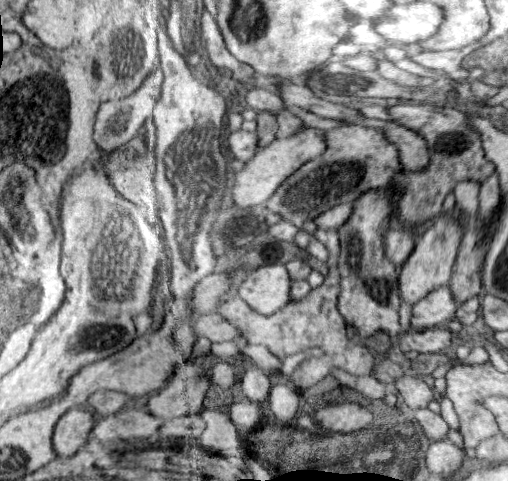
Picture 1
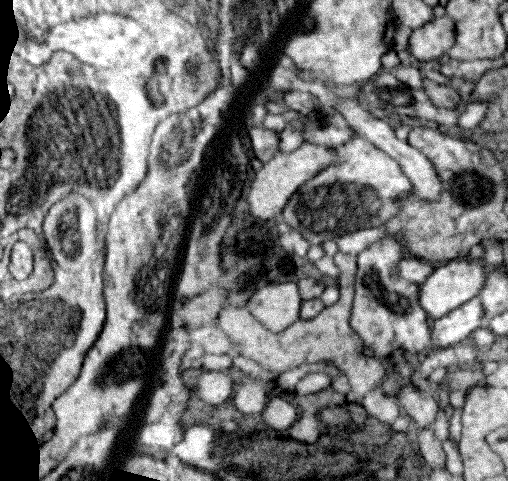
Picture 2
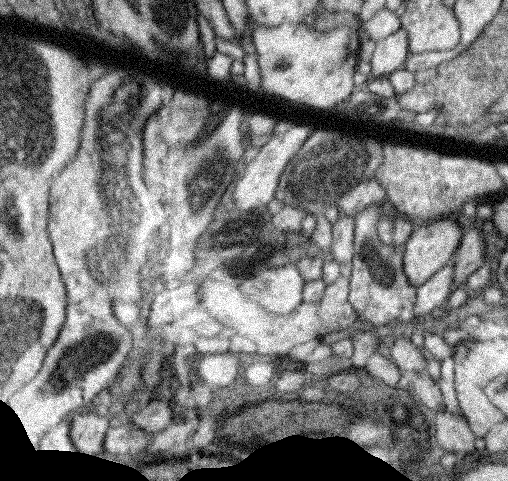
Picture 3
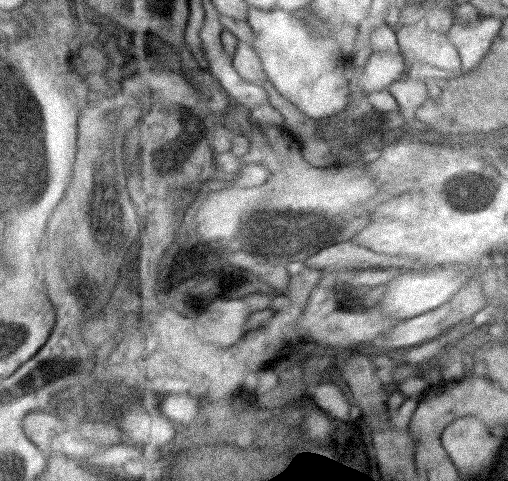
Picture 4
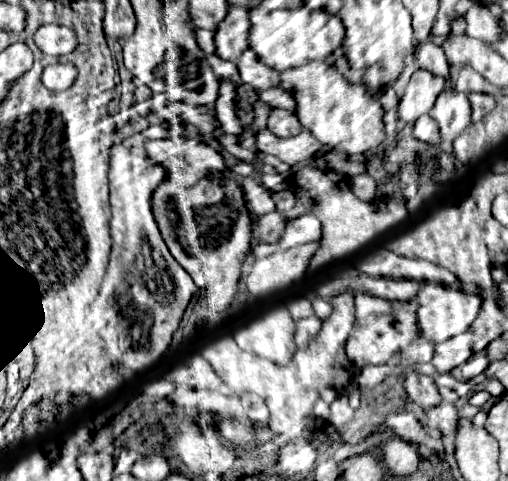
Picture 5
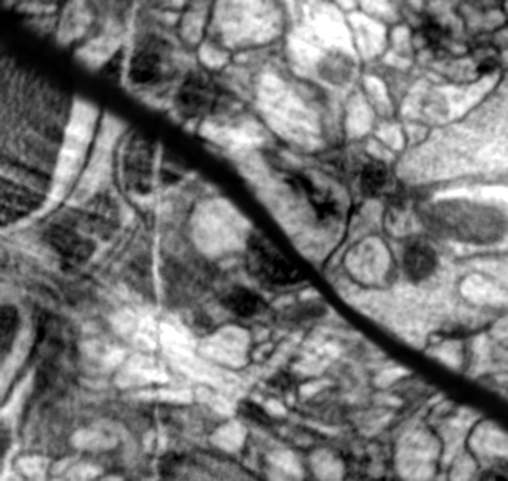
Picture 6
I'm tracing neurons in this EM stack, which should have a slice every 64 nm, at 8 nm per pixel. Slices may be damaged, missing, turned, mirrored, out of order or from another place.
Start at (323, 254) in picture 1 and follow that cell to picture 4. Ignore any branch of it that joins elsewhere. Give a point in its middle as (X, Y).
(279, 279)

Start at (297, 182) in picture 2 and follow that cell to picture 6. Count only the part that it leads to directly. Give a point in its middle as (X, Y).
(212, 228)

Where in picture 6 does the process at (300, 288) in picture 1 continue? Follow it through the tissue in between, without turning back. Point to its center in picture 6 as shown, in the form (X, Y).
(259, 354)

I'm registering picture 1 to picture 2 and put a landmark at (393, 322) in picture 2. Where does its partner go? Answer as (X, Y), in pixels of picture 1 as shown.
(370, 309)

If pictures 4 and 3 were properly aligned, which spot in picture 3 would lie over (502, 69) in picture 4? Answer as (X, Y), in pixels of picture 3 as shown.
(500, 45)

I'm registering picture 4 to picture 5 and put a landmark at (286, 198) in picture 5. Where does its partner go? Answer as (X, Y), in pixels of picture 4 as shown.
(240, 144)

